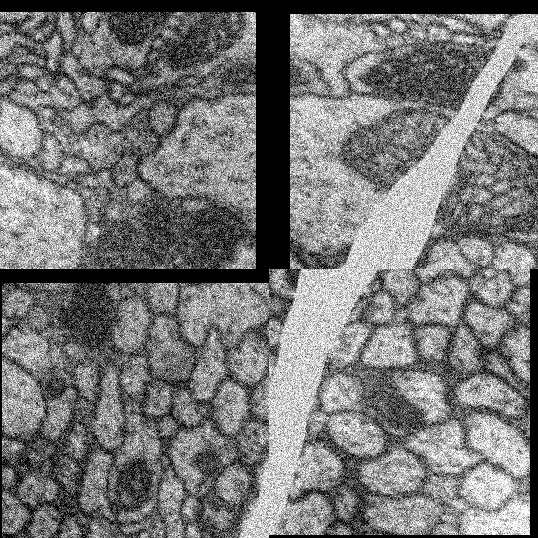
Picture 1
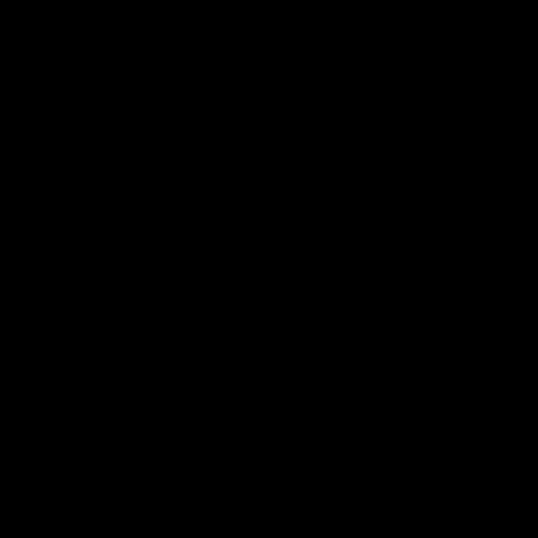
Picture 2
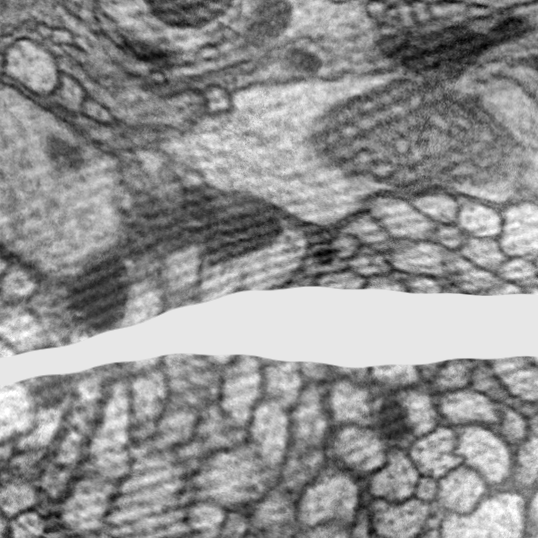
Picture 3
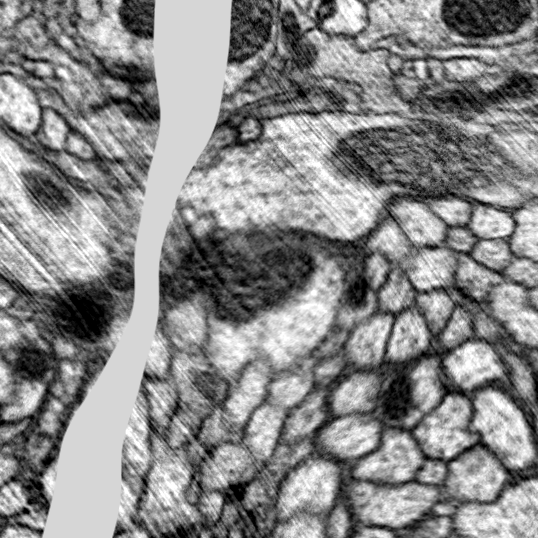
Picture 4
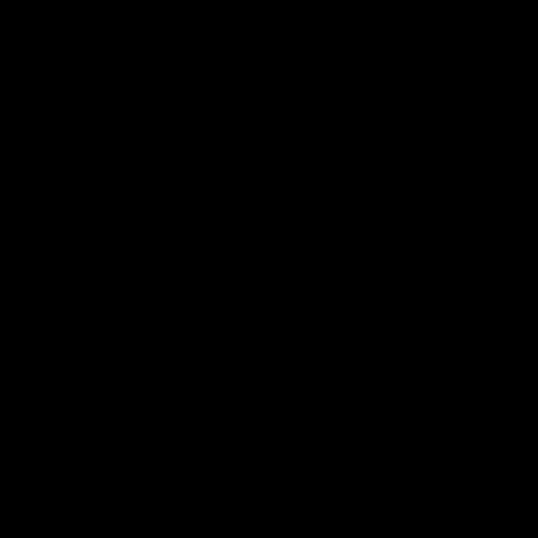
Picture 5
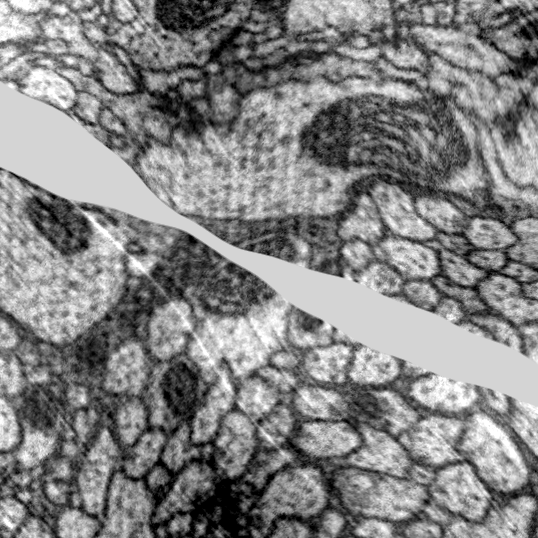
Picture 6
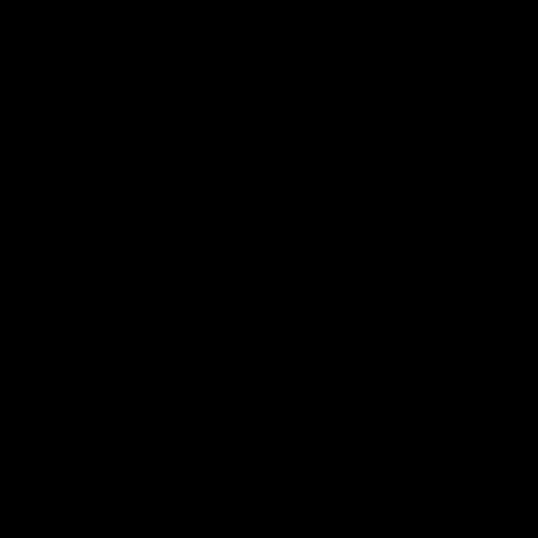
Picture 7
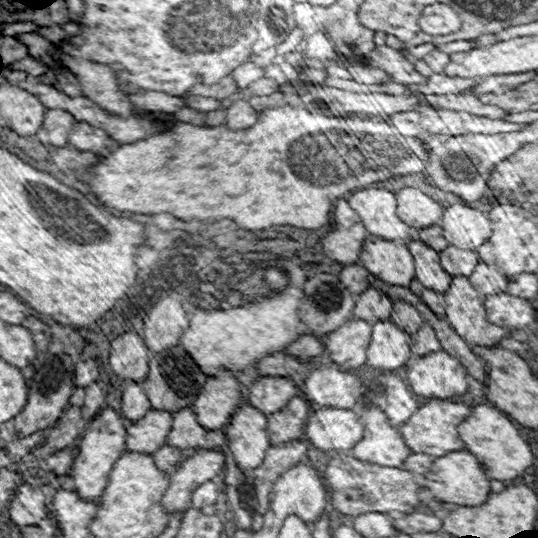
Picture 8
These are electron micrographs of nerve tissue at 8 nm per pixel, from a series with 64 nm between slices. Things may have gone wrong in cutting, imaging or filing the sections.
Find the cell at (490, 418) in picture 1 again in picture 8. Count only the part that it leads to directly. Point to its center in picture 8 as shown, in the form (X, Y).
(493, 437)

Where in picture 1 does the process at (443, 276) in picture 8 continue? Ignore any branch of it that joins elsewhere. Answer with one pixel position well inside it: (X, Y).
(490, 325)

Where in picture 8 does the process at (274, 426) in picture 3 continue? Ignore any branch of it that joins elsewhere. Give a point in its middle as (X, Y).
(250, 442)

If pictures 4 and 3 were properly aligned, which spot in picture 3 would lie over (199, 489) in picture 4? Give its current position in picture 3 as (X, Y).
(190, 504)

